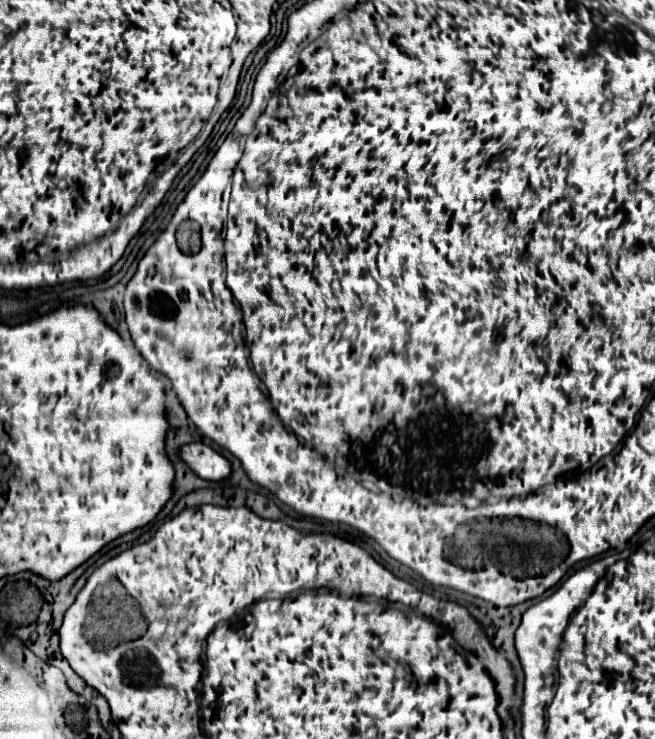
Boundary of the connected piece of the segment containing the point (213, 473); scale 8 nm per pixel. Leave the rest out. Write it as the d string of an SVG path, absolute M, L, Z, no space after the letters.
M202 442L182 446L180 456L204 480L224 482L232 474L230 462L220 452L216 452L214 448L206 446Z

